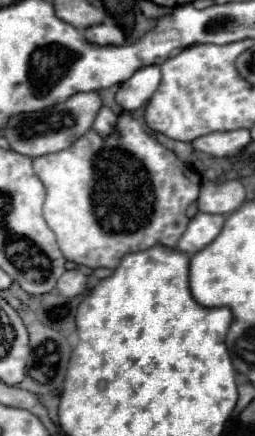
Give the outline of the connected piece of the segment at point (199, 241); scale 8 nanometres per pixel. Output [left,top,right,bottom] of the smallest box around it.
[179,212,225,252]

